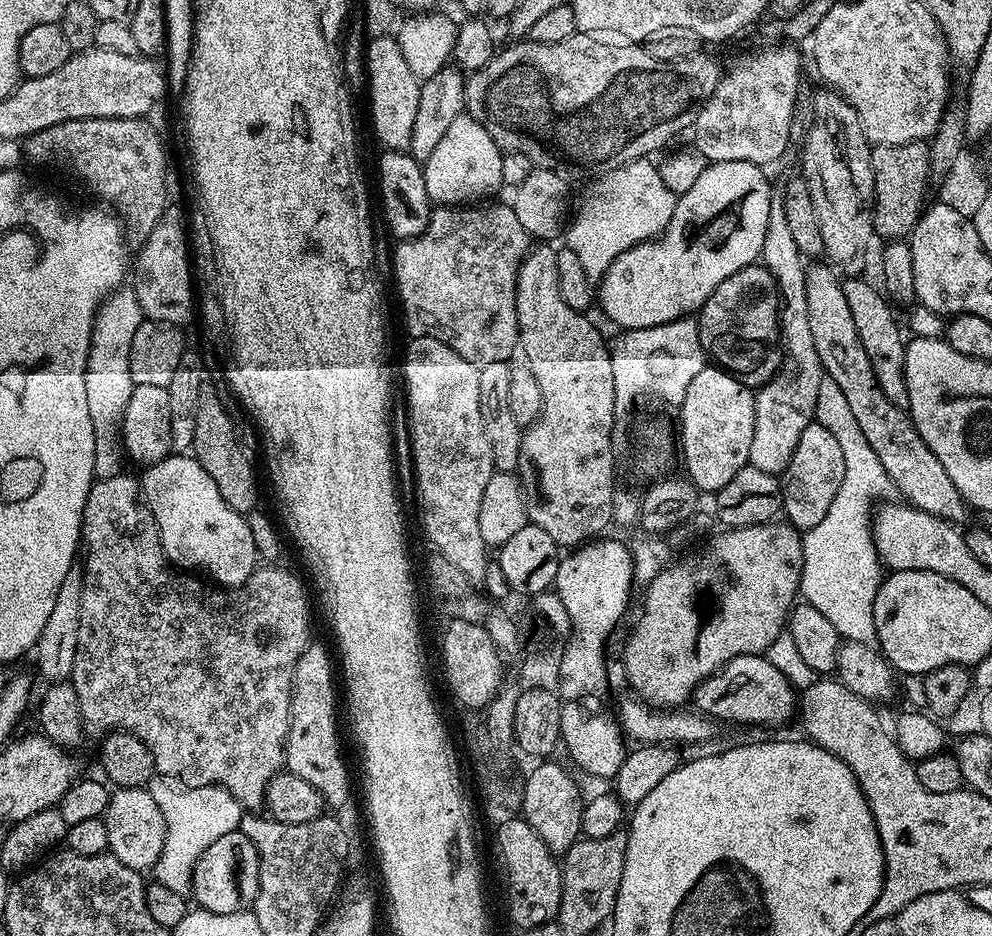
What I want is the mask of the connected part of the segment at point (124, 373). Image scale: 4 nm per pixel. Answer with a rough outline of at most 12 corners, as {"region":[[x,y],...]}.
{"region":[[130,286],[96,312],[86,374],[96,480],[121,475],[130,342],[146,317]]}

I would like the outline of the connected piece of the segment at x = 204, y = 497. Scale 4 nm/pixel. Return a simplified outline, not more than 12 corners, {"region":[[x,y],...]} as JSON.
{"region":[[188,454],[147,465],[162,550],[209,581],[258,567],[247,519]]}

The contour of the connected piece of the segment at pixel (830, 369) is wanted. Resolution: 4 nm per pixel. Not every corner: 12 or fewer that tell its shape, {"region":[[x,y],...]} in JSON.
{"region":[[804,273],[814,350],[893,489],[949,522],[970,509],[886,398],[841,277]]}

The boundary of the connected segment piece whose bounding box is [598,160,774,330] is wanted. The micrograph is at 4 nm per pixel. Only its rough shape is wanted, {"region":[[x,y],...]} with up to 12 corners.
{"region":[[709,163],[598,281],[617,329],[699,313],[761,259],[765,169]]}

